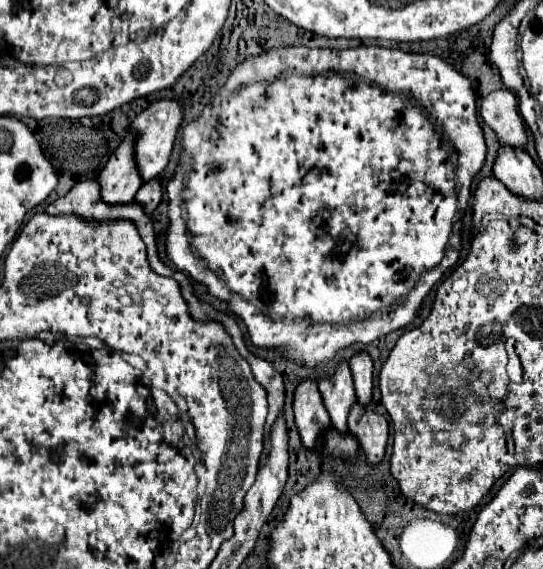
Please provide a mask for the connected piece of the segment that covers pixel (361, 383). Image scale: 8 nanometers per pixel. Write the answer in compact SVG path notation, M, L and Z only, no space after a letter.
M359 353L351 359L351 373L357 391L357 403L369 407L373 399L373 361L367 353Z

